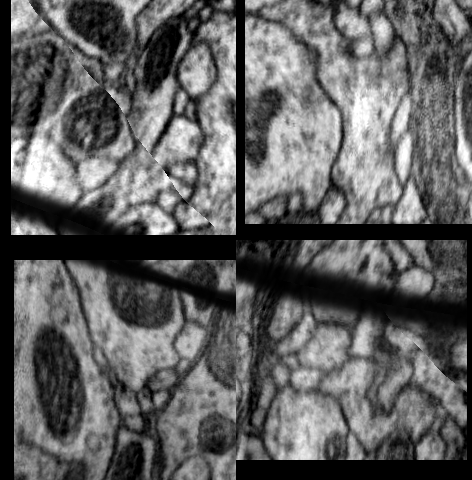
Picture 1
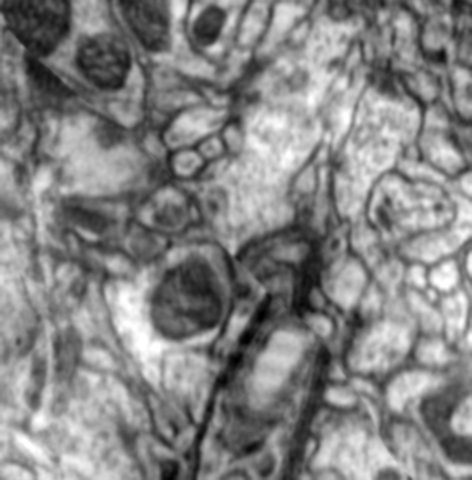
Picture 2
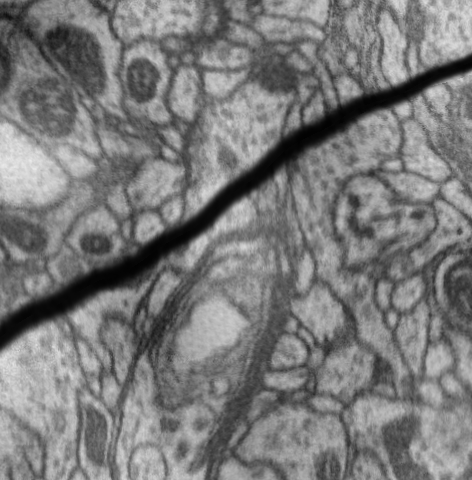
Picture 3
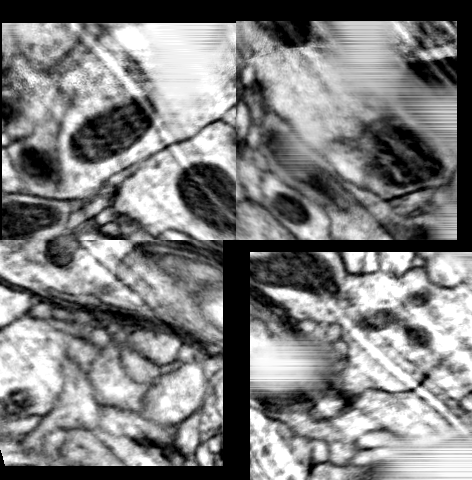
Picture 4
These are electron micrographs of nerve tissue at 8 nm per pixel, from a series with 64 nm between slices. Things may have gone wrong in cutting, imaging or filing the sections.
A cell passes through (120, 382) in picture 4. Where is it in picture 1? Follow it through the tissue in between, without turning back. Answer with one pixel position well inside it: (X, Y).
(331, 349)

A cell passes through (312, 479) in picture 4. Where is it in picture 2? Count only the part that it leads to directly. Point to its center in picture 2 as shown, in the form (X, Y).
(437, 147)

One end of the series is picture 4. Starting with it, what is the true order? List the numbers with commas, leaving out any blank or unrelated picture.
4, 1, 3, 2

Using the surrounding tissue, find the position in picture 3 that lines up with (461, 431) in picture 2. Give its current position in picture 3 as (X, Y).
(417, 460)

